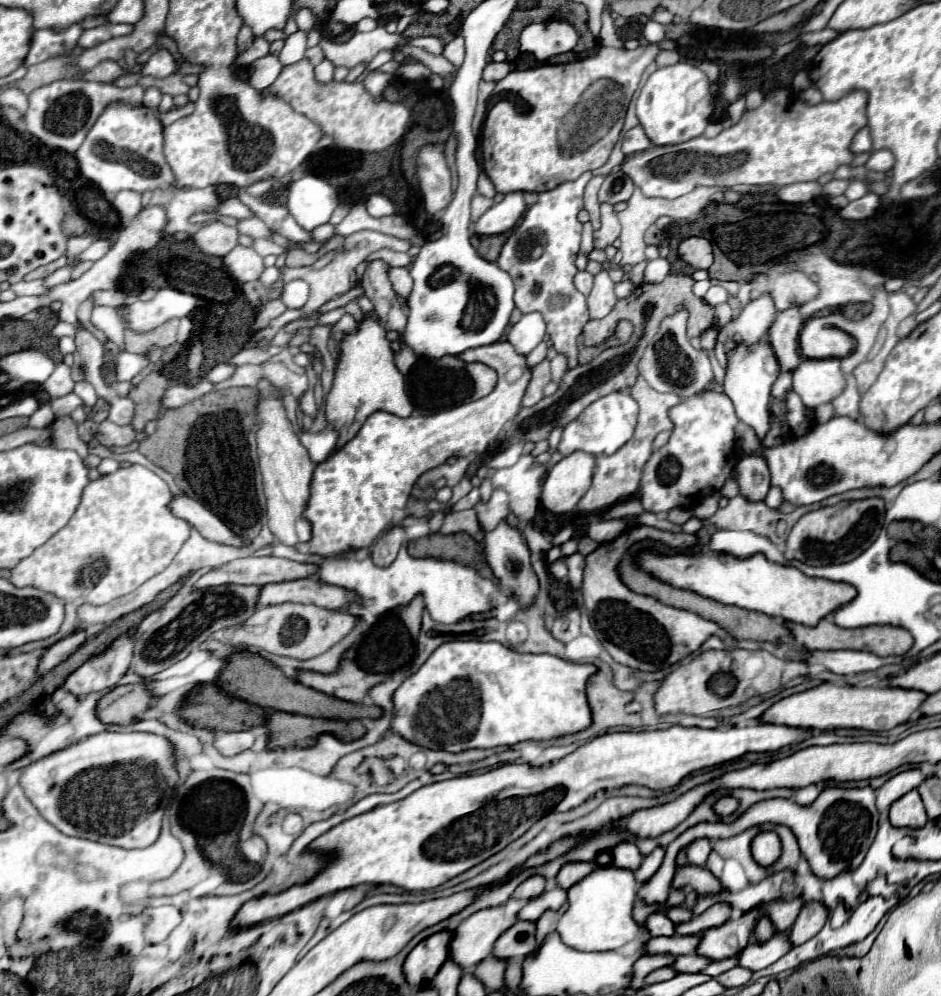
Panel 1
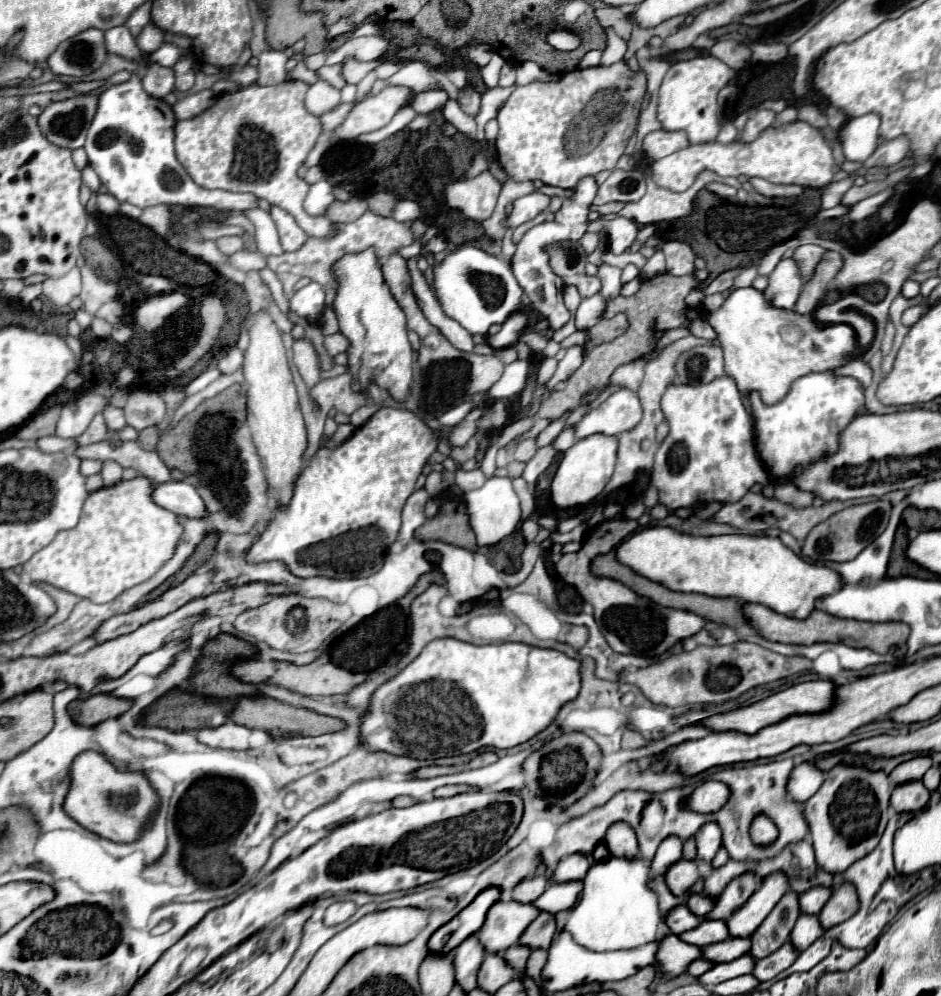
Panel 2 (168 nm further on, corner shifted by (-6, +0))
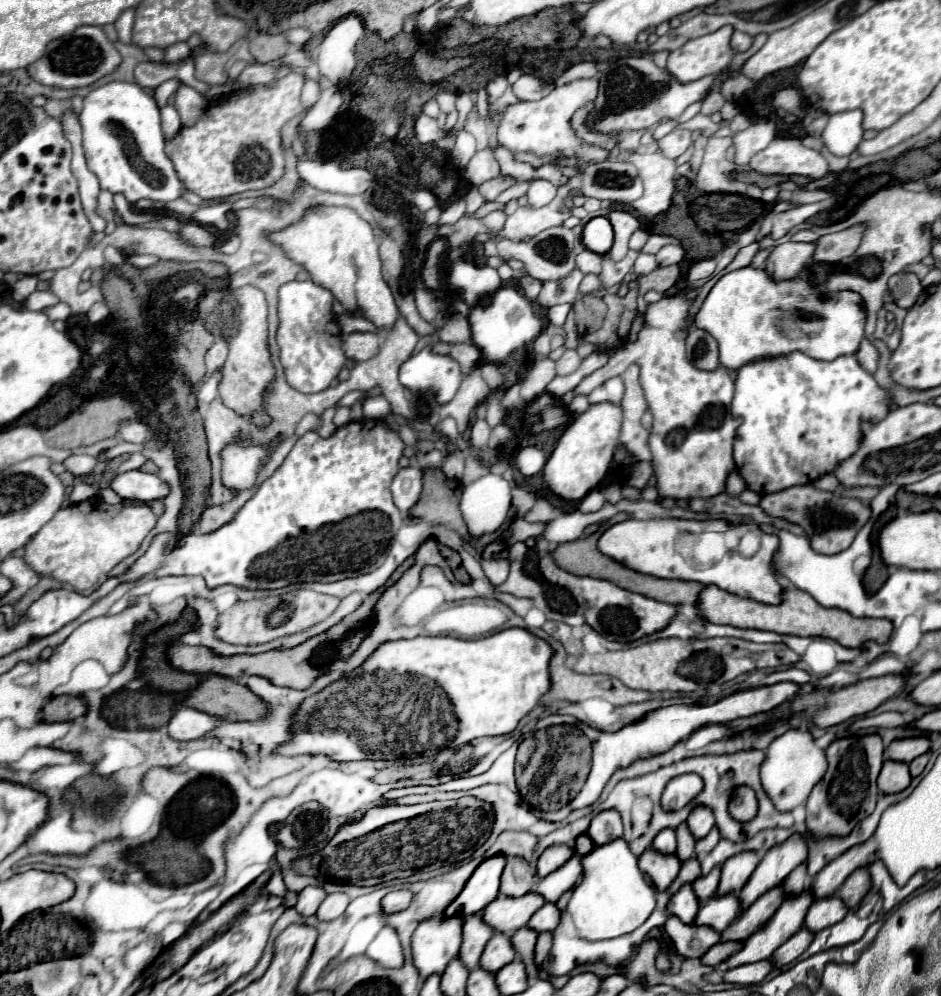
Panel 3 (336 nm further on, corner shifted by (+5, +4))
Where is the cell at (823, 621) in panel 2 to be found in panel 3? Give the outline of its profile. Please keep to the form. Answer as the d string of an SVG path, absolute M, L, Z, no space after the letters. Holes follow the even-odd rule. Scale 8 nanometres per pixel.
M706 586L700 592L696 608L700 610L702 618L714 624L730 624L736 628L754 628L754 630L770 630L778 634L794 634L794 636L820 636L836 640L846 648L860 648L864 642L874 640L884 644L892 634L892 622L882 618L854 618L844 610L838 608L824 608L820 606L808 592L796 588L782 590L782 602L778 606L768 606L750 598L740 598L736 594L728 594L716 586Z

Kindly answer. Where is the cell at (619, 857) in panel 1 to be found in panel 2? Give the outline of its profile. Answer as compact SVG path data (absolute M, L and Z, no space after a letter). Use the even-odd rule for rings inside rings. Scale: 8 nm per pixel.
M617 822L607 830L605 846L609 848L611 856L617 856L617 858L635 858L639 854L637 836L631 830L631 826L625 822Z

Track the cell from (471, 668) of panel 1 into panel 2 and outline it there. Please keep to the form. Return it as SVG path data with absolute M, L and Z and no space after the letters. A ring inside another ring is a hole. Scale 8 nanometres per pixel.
M441 638L441 640L433 640L431 644L427 644L423 648L423 652L403 670L399 672L395 678L391 678L389 682L385 682L371 700L371 710L369 714L363 718L363 726L361 726L361 738L363 744L369 746L369 750L377 752L377 750L385 750L389 754L407 754L413 758L441 758L441 756L449 756L449 754L467 754L473 750L479 750L483 746L493 746L493 748L513 748L517 744L523 744L527 740L531 740L535 734L539 734L541 730L545 730L557 716L557 712L561 710L563 704L571 702L577 698L579 694L579 684L581 684L581 676L579 676L579 668L581 662L573 660L569 656L565 656L563 652L557 650L545 650L545 648L533 648L527 644L519 644L519 642L505 642L505 644L487 644L487 646L475 646L469 642L461 642L455 638Z

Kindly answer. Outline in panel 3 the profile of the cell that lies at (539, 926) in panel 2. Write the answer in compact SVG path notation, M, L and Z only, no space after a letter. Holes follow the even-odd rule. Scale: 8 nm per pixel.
M546 902L532 918L530 918L530 922L528 922L528 926L530 928L534 928L536 932L552 932L556 926L558 926L558 922L560 922L560 910L558 910L558 906L556 906L556 902Z

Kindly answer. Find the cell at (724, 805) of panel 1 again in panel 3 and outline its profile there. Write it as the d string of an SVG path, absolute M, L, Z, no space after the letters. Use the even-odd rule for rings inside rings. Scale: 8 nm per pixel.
M682 774L672 778L660 798L660 806L662 810L670 812L670 810L680 810L684 808L698 792L702 790L702 778L696 774Z

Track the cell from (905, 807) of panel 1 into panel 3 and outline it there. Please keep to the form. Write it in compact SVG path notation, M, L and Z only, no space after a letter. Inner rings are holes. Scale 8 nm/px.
M886 760L882 766L882 772L878 776L878 788L882 794L894 794L910 786L910 772L906 762L892 762Z

